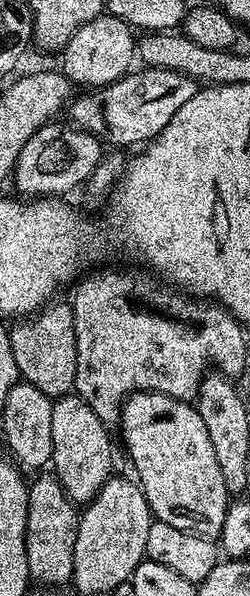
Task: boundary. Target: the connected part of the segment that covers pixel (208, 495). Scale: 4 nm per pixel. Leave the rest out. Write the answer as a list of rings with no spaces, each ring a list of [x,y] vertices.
[[[155,392],[129,394],[120,411],[118,430],[124,433],[128,458],[136,469],[135,477],[146,496],[148,507],[152,509],[153,519],[174,524],[174,528],[182,528],[192,534],[202,534],[205,538],[219,536],[222,524],[226,524],[230,495],[218,468],[218,456],[214,456],[214,444],[210,444],[210,432],[206,432],[206,424],[202,424],[202,416],[198,416],[195,405]]]

